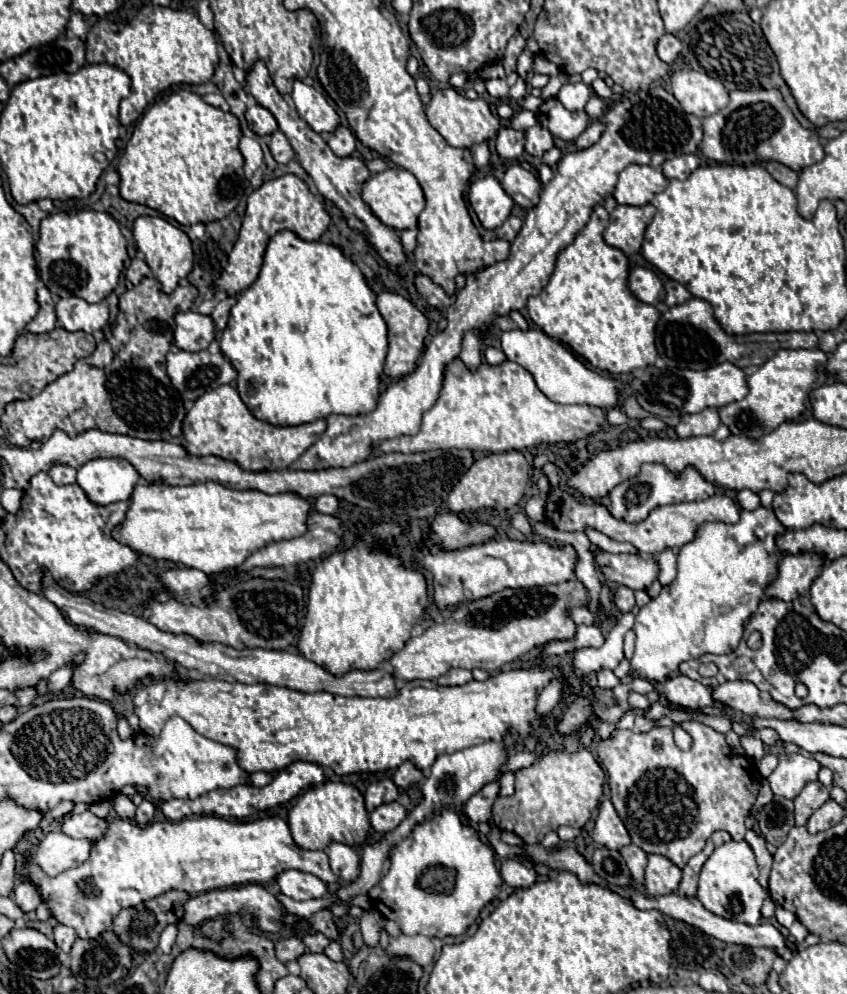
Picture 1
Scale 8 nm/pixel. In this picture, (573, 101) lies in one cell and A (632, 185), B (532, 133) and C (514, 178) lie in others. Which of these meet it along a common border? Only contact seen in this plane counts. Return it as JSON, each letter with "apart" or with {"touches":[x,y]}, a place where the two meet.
{"A":"apart","B":"apart","C":"apart"}

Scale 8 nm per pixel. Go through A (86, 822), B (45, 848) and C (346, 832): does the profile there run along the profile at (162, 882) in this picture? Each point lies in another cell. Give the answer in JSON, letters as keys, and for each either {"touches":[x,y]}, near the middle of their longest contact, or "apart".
{"A":{"touches":[103,834]},"B":{"touches":[64,869]},"C":{"touches":[297,844]}}

